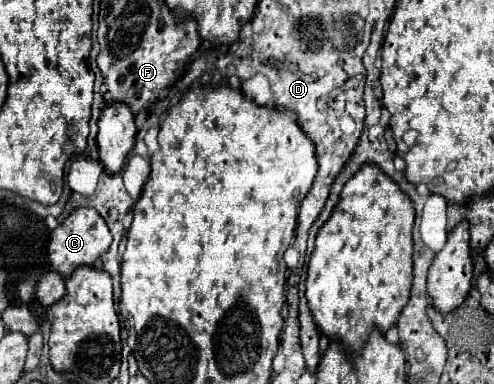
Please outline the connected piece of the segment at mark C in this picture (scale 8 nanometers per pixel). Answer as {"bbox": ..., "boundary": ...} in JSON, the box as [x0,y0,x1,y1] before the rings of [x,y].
{"bbox":[48,208,112,278],"boundary":[[[76,208],[54,232],[48,244],[48,258],[52,268],[68,278],[80,266],[94,266],[96,260],[110,248],[112,234],[104,218],[94,208]]]}

